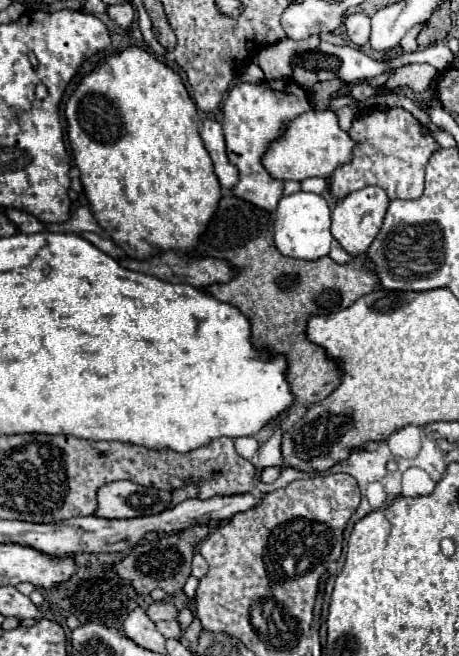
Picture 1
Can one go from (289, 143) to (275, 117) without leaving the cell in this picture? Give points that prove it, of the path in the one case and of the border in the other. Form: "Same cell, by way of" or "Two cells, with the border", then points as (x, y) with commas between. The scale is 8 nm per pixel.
Two cells, with the border (264, 155), (269, 150), (270, 144), (285, 134), (289, 123), (293, 122), (298, 116), (305, 114)

